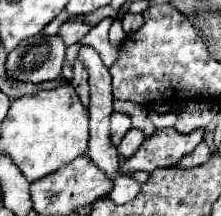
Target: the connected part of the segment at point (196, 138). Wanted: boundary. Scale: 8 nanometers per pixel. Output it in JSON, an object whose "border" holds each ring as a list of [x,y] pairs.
{"border":[[[157,129],[151,139],[145,139],[139,151],[121,165],[123,173],[147,171],[157,167],[171,167],[181,157],[189,155],[205,137],[205,129],[195,129],[187,135],[175,129]]]}

